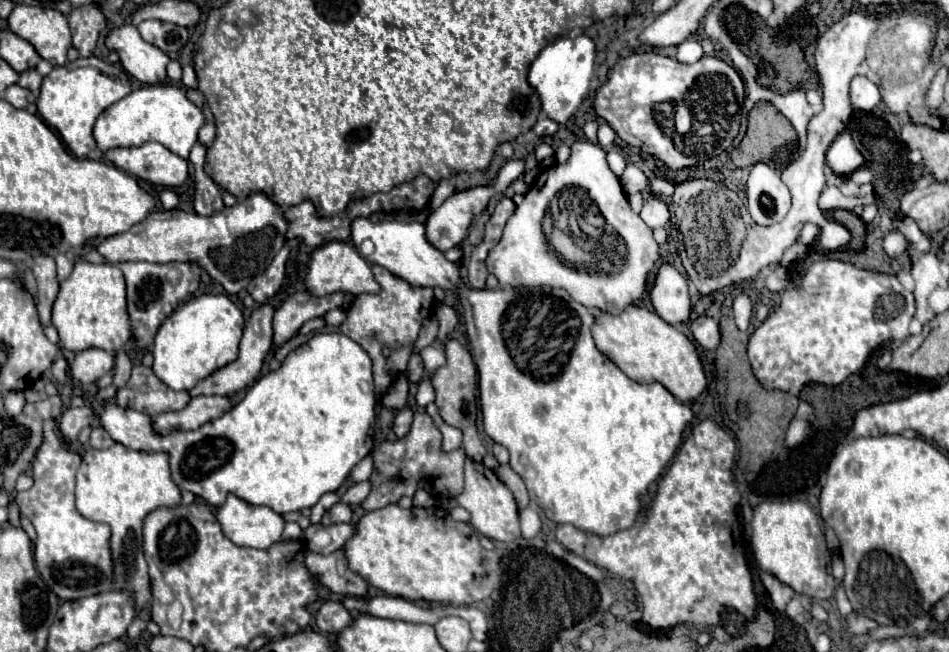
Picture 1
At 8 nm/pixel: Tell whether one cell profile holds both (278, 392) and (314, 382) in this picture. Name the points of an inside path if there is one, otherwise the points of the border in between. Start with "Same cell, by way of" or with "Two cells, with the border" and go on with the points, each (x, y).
Same cell, by way of (303, 405)

